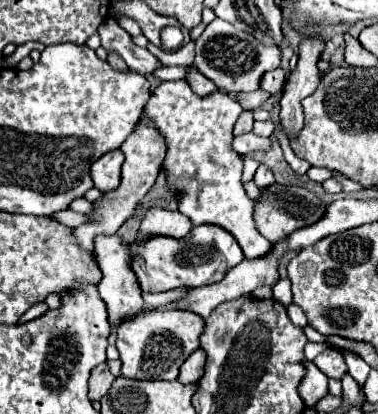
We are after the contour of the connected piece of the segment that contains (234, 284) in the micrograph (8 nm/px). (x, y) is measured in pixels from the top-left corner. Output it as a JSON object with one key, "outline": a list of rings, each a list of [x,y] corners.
{"outline":[[[259,258],[259,262],[247,262],[243,260],[241,264],[237,264],[235,268],[229,270],[229,274],[217,282],[217,284],[209,284],[209,286],[201,286],[201,288],[195,288],[195,290],[189,290],[181,300],[177,302],[171,302],[171,304],[165,304],[161,308],[177,308],[177,310],[191,310],[195,314],[199,314],[201,318],[207,318],[219,304],[227,302],[227,300],[235,300],[243,294],[251,294],[251,290],[263,286],[263,282],[271,282],[275,284],[279,280],[279,274],[277,274],[277,266],[279,266],[279,260],[277,258]]]}

